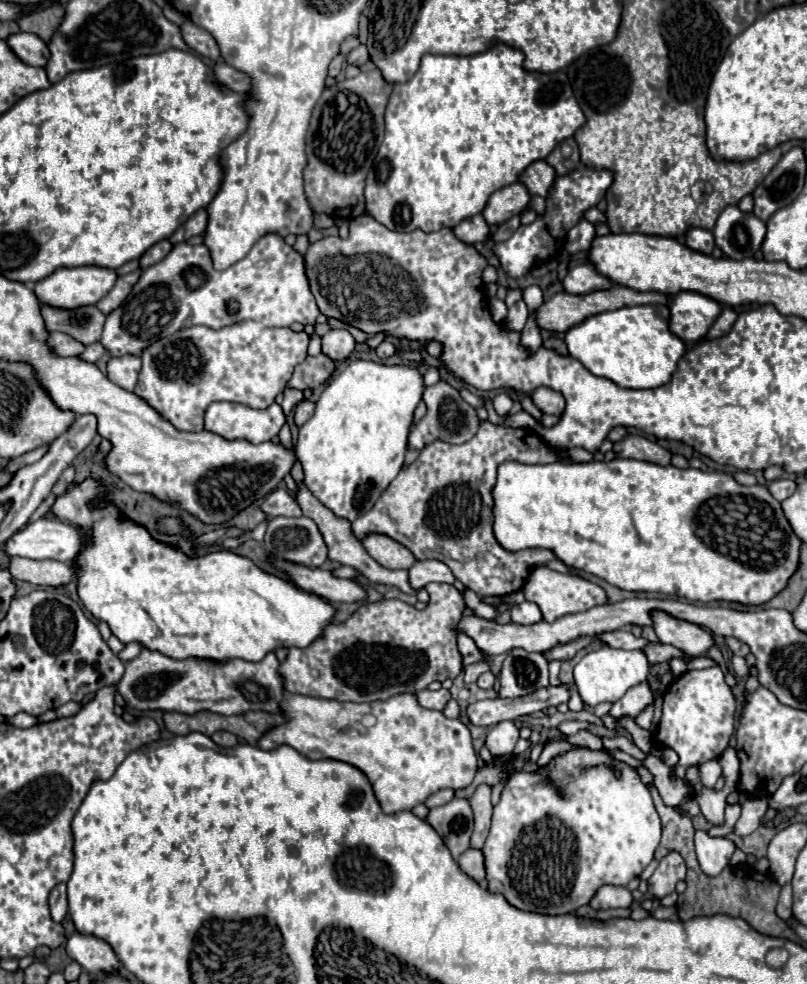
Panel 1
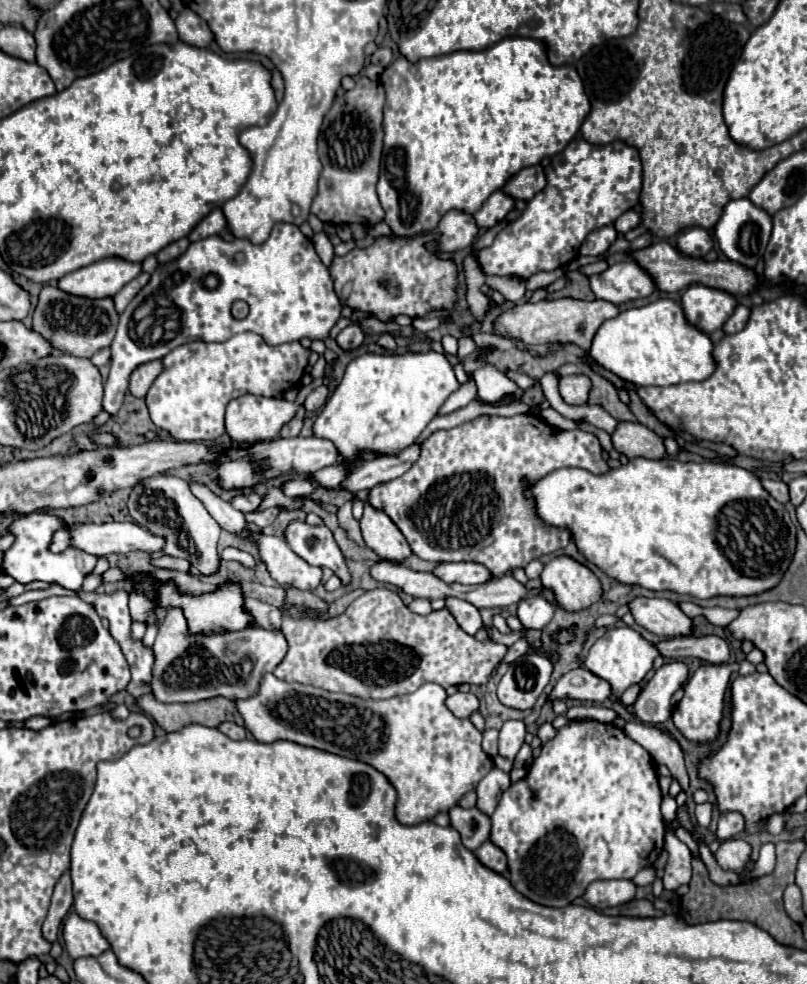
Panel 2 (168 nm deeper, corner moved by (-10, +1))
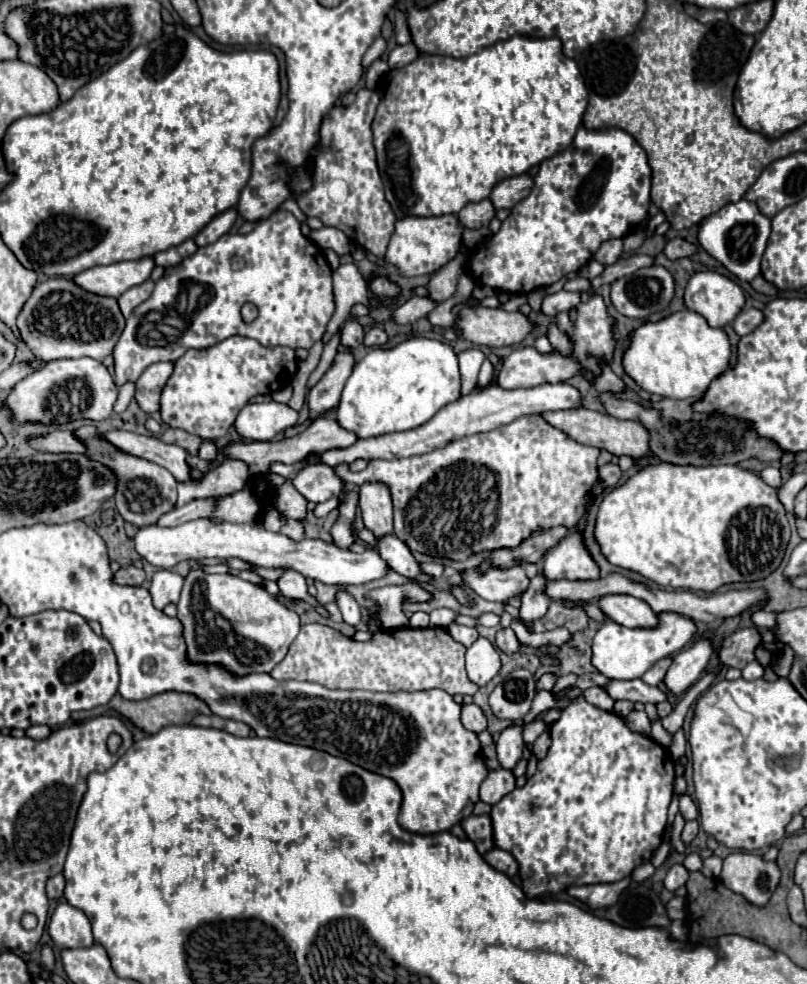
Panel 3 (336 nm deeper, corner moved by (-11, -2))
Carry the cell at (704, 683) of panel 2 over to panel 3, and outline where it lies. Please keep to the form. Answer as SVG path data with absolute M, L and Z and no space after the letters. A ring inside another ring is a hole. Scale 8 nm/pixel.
M679 729L673 738L673 742L669 747L671 755L674 761L677 761L680 757L685 754L686 751L686 737L683 729Z

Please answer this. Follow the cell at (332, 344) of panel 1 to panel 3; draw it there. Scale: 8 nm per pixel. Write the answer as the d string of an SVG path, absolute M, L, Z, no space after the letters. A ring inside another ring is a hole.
M349 319L341 329L341 345L349 347L349 349L355 349L363 343L363 335L365 335L363 327L355 319Z

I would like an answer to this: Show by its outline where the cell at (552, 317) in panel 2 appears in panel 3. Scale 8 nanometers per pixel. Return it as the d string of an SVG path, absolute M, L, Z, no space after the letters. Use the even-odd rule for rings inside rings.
M463 309L457 313L457 323L463 331L463 337L477 343L477 345L487 345L487 347L505 347L505 345L517 345L521 343L533 329L533 323L529 321L527 315L521 311L501 311L501 309Z

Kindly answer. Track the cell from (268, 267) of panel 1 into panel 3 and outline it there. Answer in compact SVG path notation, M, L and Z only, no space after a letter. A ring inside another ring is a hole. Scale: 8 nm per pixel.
M277 211L267 221L261 221L247 235L223 235L211 245L199 247L197 253L183 259L175 267L167 267L163 277L155 283L155 291L147 301L133 309L127 325L115 345L115 385L135 383L139 375L157 361L175 361L187 349L207 349L233 335L243 335L259 341L265 347L287 345L291 349L311 349L313 343L321 341L327 323L335 311L331 267L321 249L303 237L299 221L289 211ZM253 303L259 309L255 321L245 323L241 319L241 307Z

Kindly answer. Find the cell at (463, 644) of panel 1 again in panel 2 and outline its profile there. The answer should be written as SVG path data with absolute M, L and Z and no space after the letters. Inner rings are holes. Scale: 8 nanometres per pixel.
M448 596L444 608L454 616L454 620L458 622L458 626L460 626L466 634L474 636L474 634L482 628L482 618L480 618L478 608L474 608L474 604L470 604L470 602L466 602L466 600L458 600L458 598Z

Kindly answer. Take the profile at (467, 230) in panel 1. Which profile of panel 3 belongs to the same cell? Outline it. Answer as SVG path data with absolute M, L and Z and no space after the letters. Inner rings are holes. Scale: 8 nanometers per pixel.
M439 215L439 217L403 217L395 223L395 233L389 241L385 259L399 267L403 275L423 275L441 269L449 263L461 249L463 225L457 215Z

